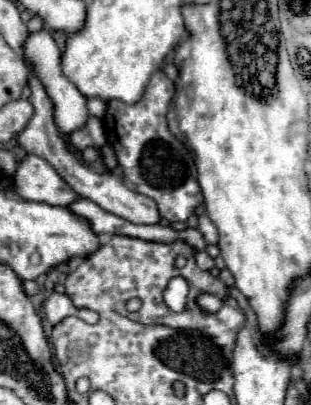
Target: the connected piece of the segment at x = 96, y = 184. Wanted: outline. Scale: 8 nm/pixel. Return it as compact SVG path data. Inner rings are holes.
M30 67L30 73L28 73L28 87L32 91L30 95L30 103L34 107L34 115L30 117L28 125L18 133L18 145L26 151L26 153L32 153L32 155L38 155L42 159L46 159L56 171L58 175L62 175L62 179L80 195L80 197L86 197L90 201L94 201L96 205L100 205L104 211L108 213L114 213L122 219L128 219L132 223L146 223L146 225L152 225L152 223L160 223L160 213L158 213L158 207L152 199L144 197L144 195L138 195L134 191L130 191L122 179L116 175L116 173L103 172L96 173L92 171L88 165L84 165L80 161L80 157L76 155L76 151L72 151L72 147L66 143L66 139L62 137L62 133L58 131L56 123L54 123L54 103L52 99L46 95L46 89L42 87L42 81L38 79L38 73Z

